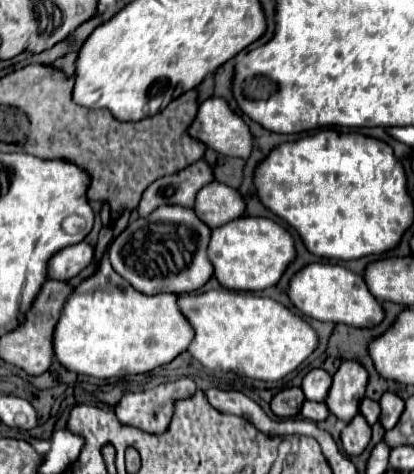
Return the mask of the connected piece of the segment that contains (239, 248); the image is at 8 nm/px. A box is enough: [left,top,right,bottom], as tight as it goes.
[210,216,296,292]

